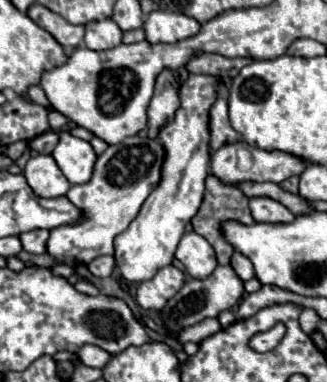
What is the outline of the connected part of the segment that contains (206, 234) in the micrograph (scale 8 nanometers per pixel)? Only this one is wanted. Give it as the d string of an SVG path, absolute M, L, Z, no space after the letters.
M209 174L207 176L207 182L205 182L205 198L203 198L203 204L201 204L199 212L193 216L191 224L193 224L195 232L201 234L213 246L219 264L229 264L231 254L233 254L233 246L229 242L225 242L223 232L221 232L221 224L223 222L229 222L229 220L235 220L235 222L241 222L241 224L247 224L247 226L255 224L255 220L251 216L251 210L249 210L249 198L245 194L241 194L239 188L225 186L215 176Z

